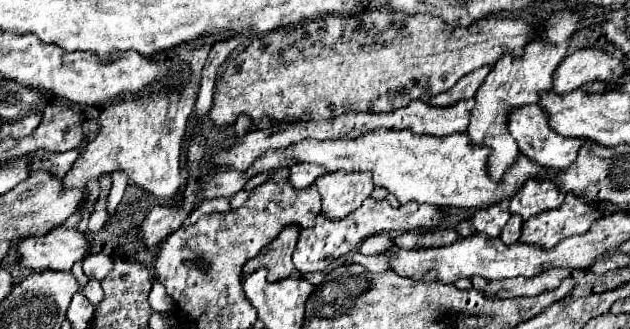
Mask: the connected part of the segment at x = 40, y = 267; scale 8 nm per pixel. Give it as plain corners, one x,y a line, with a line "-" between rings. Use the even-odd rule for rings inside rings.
57,227
43,237
27,237
17,249
19,265
35,271
69,271
89,251
87,237
67,227

